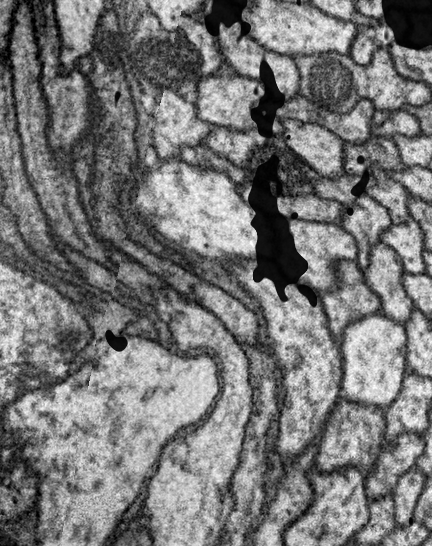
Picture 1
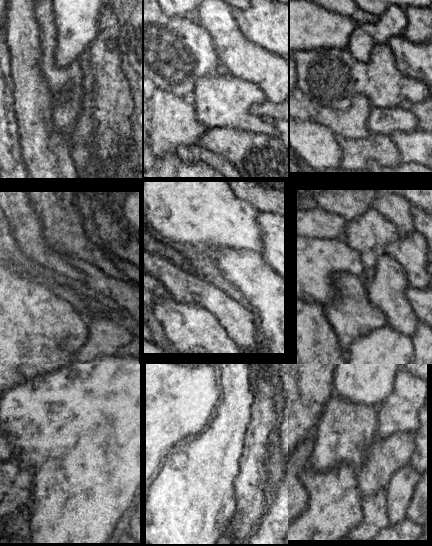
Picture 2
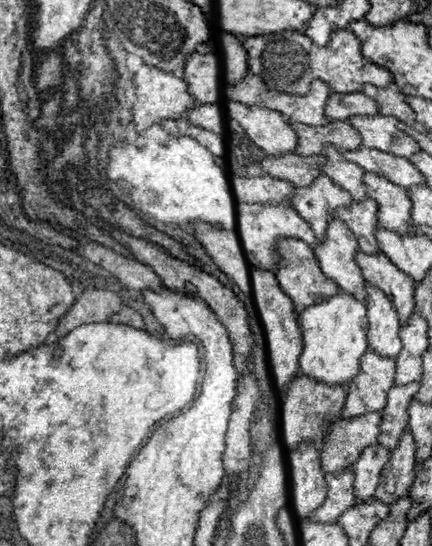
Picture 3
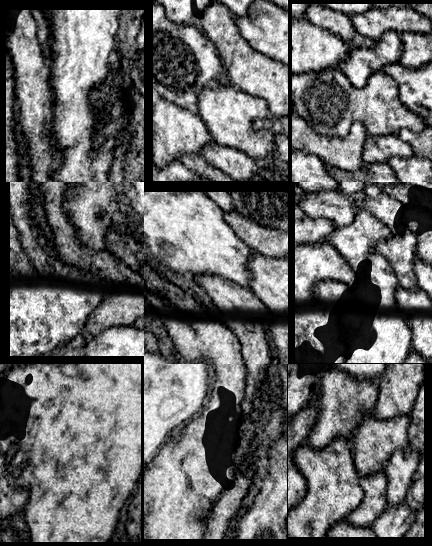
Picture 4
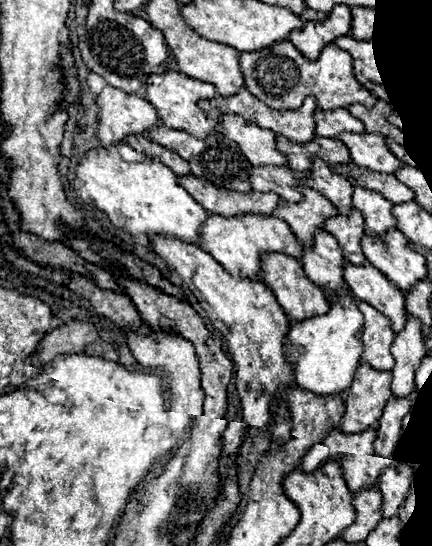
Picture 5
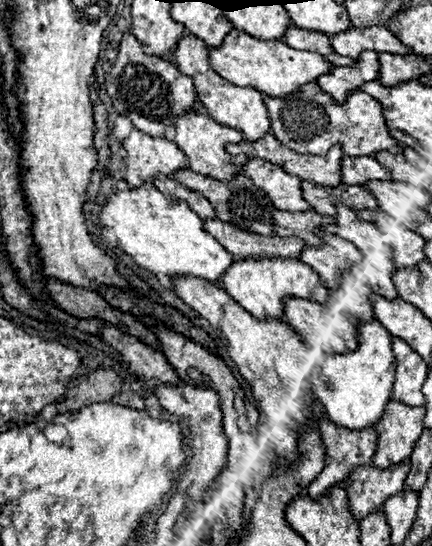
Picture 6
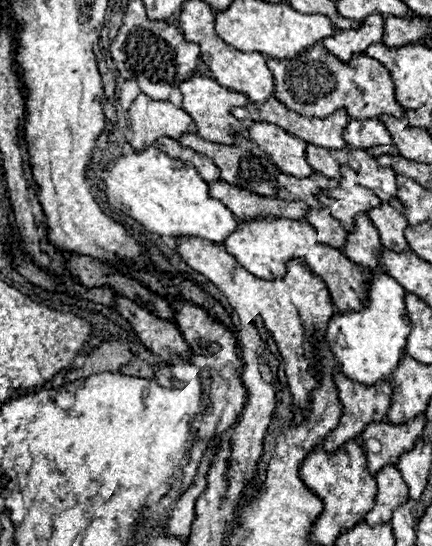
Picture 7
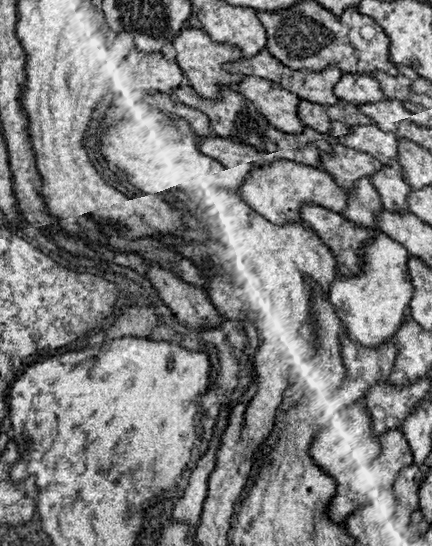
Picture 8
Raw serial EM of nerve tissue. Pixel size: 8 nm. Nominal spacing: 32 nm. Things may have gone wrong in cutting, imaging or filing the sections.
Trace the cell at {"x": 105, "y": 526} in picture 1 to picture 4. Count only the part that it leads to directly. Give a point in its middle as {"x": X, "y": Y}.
{"x": 85, "y": 441}

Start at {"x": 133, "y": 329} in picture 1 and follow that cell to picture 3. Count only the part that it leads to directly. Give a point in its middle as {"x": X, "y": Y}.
{"x": 127, "y": 316}

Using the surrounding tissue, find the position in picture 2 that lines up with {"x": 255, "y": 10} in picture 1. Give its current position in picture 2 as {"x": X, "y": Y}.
{"x": 254, "y": 13}

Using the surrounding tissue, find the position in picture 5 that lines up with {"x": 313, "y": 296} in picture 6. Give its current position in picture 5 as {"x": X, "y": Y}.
{"x": 286, "y": 248}

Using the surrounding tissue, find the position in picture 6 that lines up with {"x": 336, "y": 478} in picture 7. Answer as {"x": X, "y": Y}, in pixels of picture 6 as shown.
{"x": 320, "y": 520}

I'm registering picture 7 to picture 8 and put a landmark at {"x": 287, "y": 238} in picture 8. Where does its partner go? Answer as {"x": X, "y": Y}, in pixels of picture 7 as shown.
{"x": 269, "y": 290}

